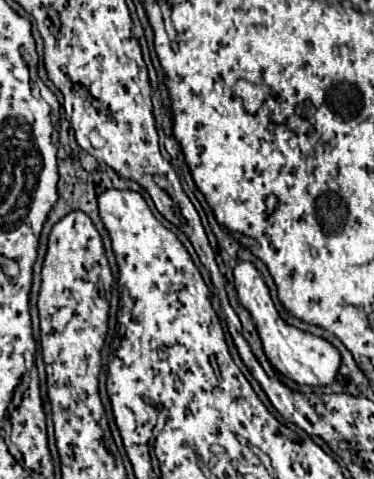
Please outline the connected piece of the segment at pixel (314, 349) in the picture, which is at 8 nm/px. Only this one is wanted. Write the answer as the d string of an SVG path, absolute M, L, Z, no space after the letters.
M242 261L234 267L234 285L238 291L238 301L252 315L252 321L256 325L260 339L262 339L262 347L264 347L264 353L266 353L270 365L278 373L282 373L284 377L288 377L300 385L314 385L314 387L330 385L338 373L338 367L340 367L338 349L322 337L316 337L312 333L304 333L292 325L286 325L280 319L280 315L270 299L264 279L260 277L260 273L256 271L256 267L250 261Z

